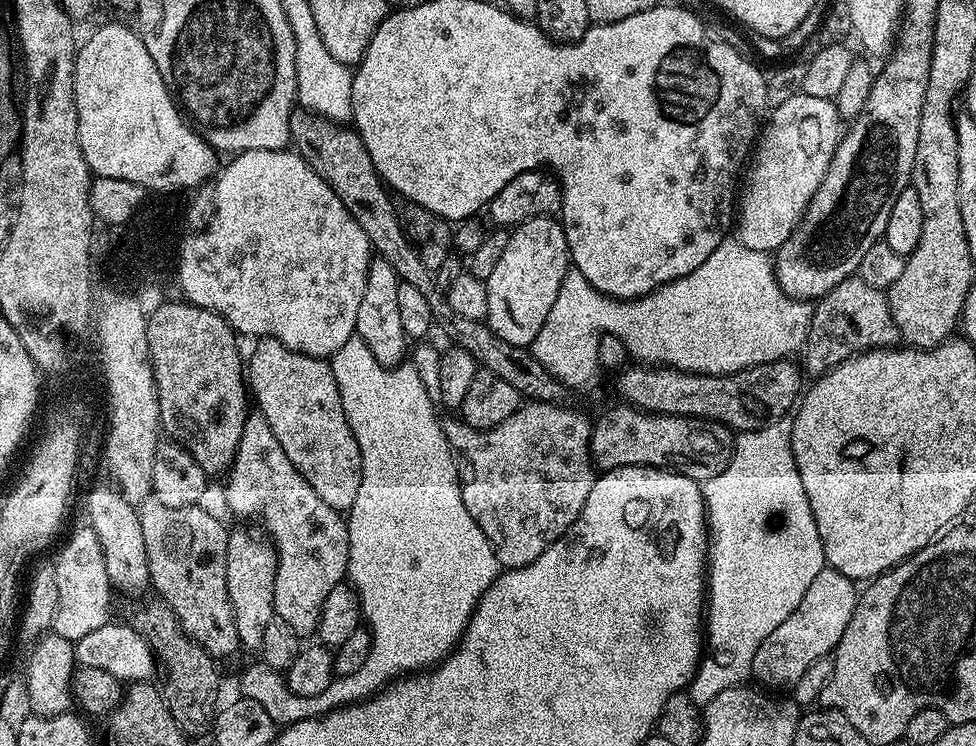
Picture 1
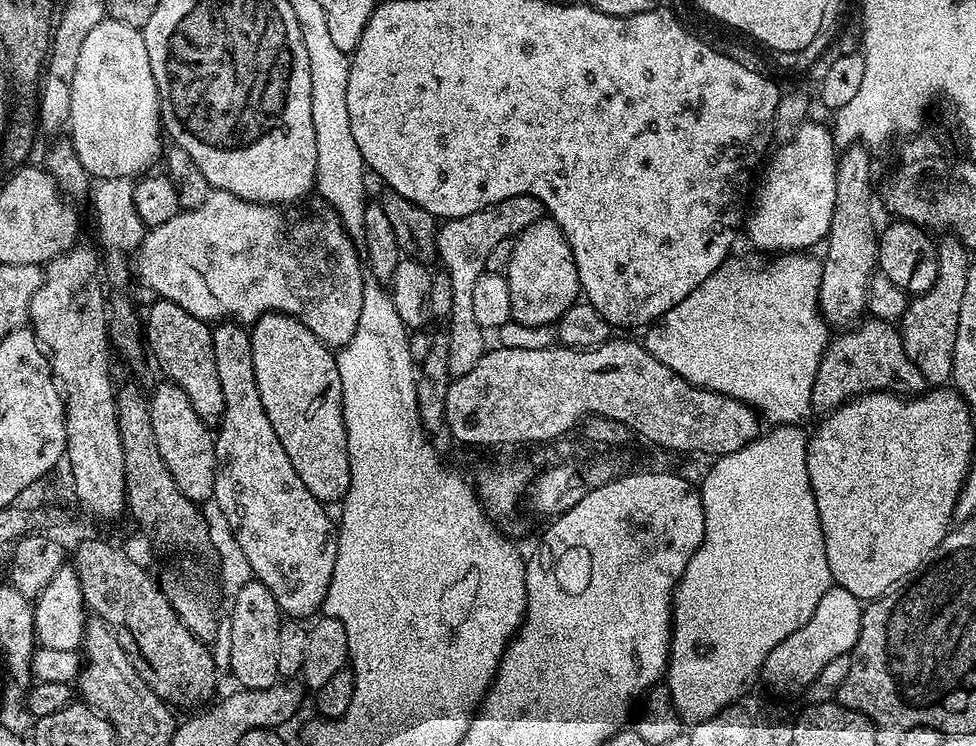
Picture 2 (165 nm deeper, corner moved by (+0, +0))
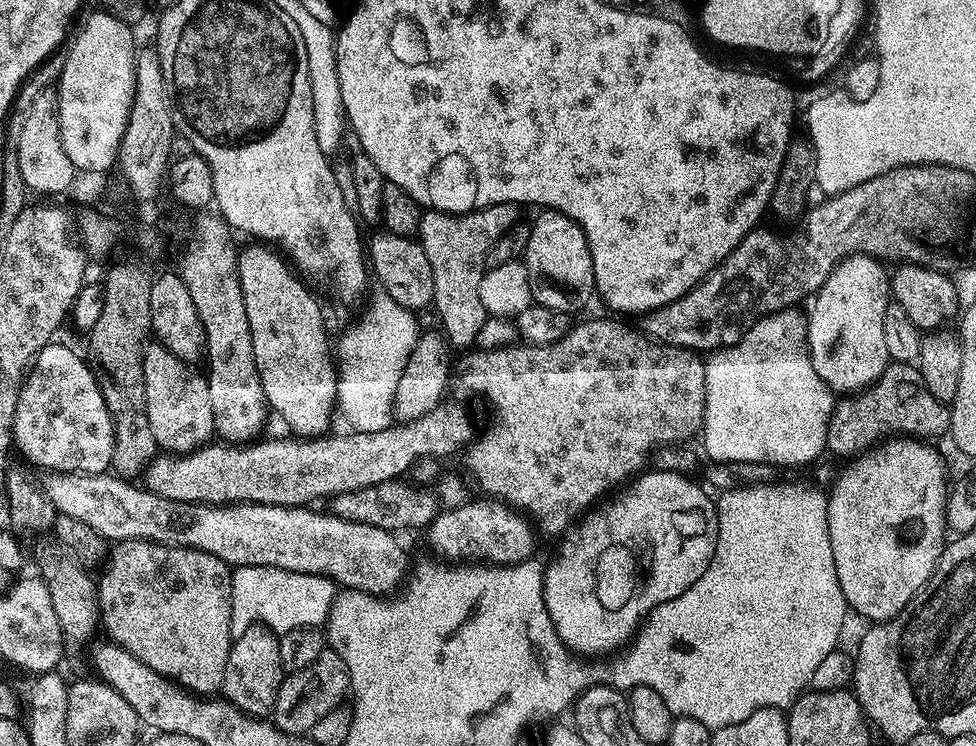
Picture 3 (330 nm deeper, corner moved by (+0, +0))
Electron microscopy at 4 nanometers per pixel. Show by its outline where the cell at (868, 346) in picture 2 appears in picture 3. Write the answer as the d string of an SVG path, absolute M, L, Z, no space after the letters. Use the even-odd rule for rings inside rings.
M889 363L879 380L875 380L867 388L855 394L845 395L835 401L832 417L826 430L827 451L843 458L855 458L861 452L867 451L877 442L892 438L899 434L904 438L932 438L928 436L945 435L950 426L952 413L949 405L938 402L930 390L926 390L926 382L922 382L920 369L910 364Z

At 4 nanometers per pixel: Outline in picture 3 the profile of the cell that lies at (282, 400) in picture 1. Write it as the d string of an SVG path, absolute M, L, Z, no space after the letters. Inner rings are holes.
M268 246L256 247L260 248L248 248L245 252L243 249L239 253L236 272L240 275L242 302L246 302L246 319L250 321L250 342L254 342L254 362L258 366L258 378L262 382L264 398L269 409L284 419L284 424L292 431L289 433L293 437L323 437L332 424L332 407L334 410L338 404L338 368L334 363L333 345L328 345L328 332L324 329L324 312L320 309L319 302L312 297L311 290L307 288L309 285L293 271L289 261L279 251Z

